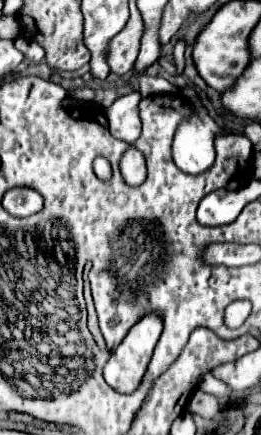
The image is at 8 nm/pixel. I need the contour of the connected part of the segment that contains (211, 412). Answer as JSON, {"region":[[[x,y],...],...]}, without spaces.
{"region":[[[195,390],[189,396],[189,404],[187,410],[191,414],[197,414],[201,418],[213,418],[219,412],[219,398],[213,394],[207,394],[203,390]]]}

